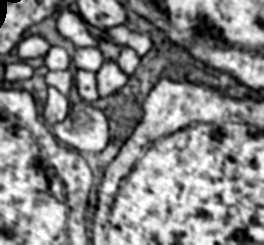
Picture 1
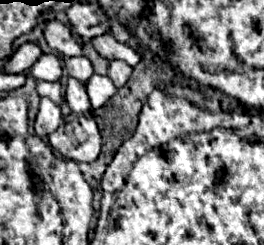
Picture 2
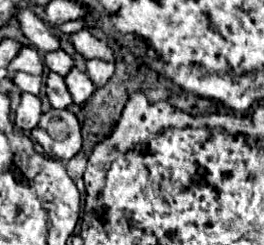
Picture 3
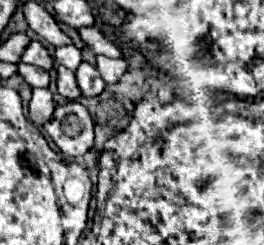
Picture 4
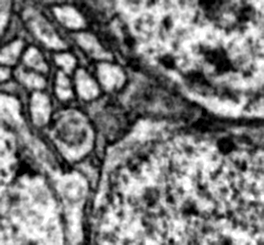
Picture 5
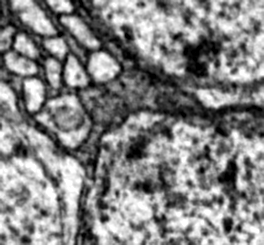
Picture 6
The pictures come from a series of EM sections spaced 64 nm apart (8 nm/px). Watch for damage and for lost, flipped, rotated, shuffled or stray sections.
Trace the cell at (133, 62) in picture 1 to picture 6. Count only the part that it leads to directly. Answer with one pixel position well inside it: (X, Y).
(103, 66)

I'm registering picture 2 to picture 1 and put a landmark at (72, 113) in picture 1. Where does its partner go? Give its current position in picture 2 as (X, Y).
(67, 125)

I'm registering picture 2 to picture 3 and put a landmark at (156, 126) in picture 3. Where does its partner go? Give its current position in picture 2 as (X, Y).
(173, 129)

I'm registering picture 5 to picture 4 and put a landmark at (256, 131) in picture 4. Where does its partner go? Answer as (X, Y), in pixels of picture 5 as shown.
(262, 153)

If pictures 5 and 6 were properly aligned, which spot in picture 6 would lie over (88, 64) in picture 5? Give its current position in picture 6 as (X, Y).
(84, 51)

